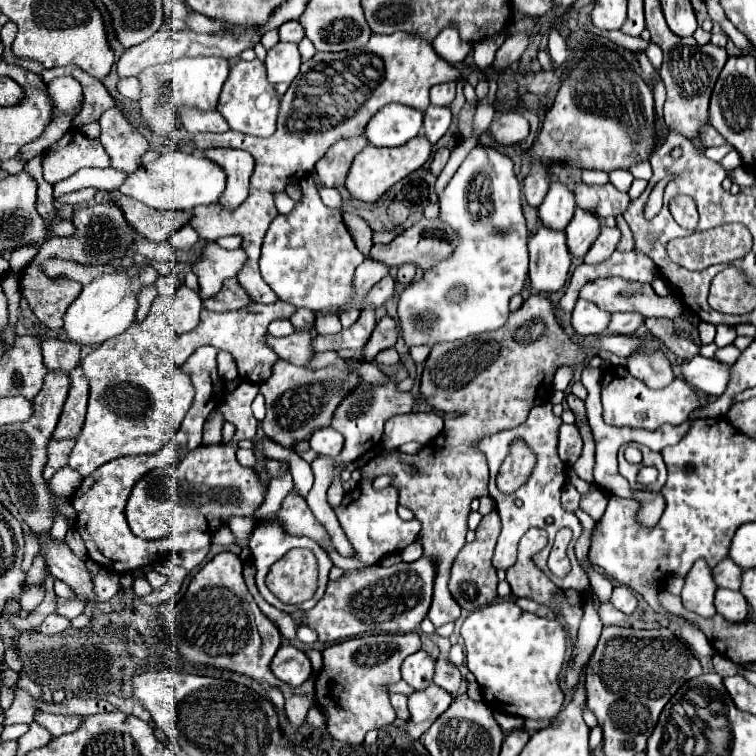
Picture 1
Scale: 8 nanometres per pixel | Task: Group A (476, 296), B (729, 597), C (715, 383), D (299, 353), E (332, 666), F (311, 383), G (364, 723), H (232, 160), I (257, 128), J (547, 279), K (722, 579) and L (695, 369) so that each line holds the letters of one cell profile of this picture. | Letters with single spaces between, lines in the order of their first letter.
A
B
C L
D
E G
F
H
I
J
K

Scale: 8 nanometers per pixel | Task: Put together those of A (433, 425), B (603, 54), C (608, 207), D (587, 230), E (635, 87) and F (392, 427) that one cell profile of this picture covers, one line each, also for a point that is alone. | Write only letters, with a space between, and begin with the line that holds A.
A F
B E
C
D

